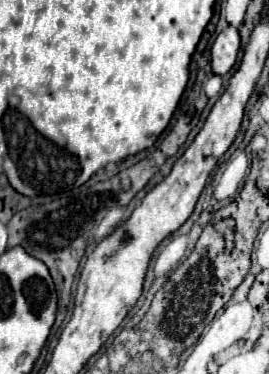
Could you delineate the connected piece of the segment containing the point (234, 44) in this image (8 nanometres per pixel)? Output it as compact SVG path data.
M233 26L225 28L217 36L215 44L211 46L211 68L213 68L213 72L219 76L225 76L235 66L239 48L241 48L241 38L239 38L237 28L233 28Z

